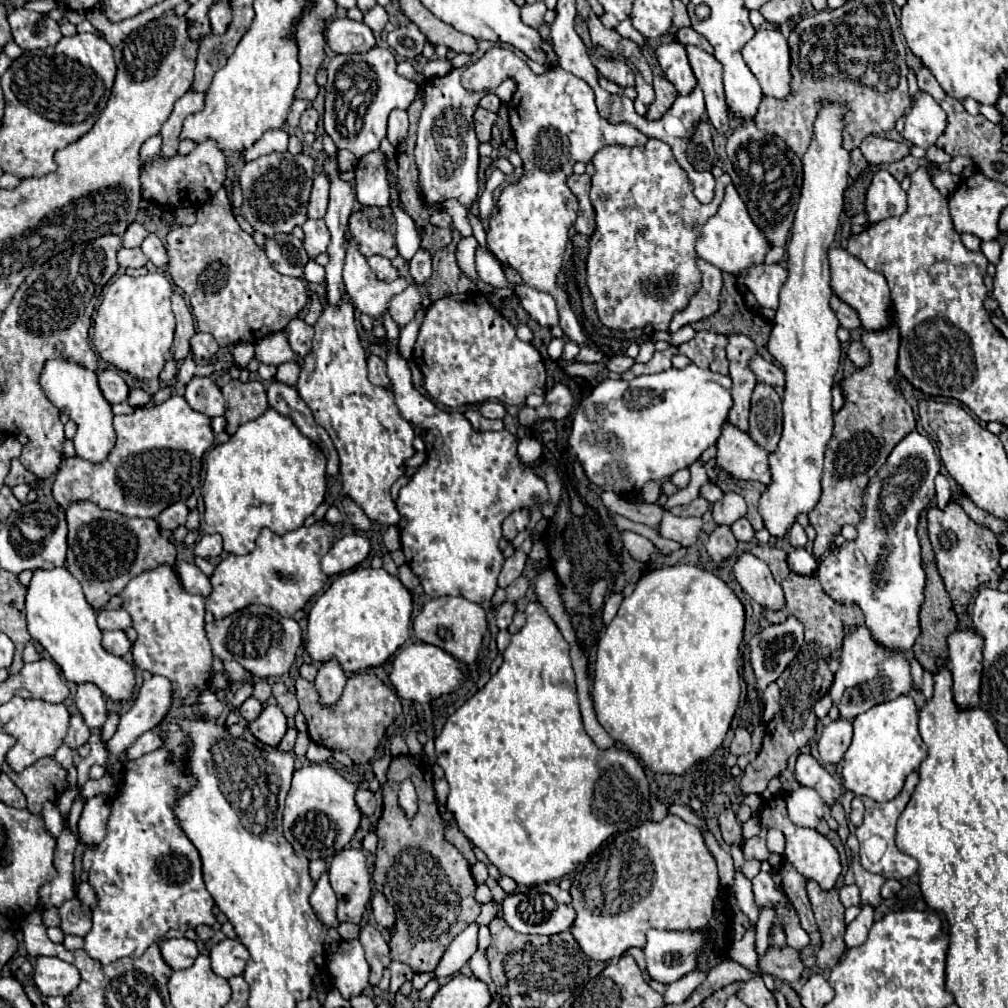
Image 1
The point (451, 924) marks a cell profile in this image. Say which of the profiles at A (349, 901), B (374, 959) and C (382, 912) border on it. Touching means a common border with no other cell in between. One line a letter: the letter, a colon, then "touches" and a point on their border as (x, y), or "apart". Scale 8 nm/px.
A: touches (371, 881)
B: touches (389, 948)
C: touches (391, 905)

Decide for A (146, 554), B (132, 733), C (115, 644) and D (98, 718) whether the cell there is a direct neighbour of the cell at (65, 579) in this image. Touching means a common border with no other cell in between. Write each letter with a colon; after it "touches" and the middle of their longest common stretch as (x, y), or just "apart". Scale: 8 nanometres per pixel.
A: touches (81, 587)
B: touches (136, 691)
C: touches (106, 649)
D: touches (97, 687)

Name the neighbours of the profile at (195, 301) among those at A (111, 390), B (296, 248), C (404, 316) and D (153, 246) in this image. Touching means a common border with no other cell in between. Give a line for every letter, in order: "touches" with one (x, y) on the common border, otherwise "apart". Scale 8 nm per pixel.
A: apart
B: touches (277, 270)
C: apart
D: touches (166, 254)

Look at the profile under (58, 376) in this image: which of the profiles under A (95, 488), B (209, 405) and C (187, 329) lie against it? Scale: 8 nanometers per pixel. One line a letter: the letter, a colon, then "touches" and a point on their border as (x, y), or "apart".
A: touches (109, 452)
B: apart
C: apart

